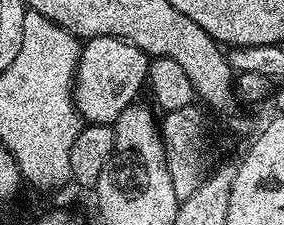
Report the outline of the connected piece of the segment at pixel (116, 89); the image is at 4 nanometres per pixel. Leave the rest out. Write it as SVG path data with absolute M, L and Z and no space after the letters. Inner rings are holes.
M92 37L81 46L74 72L74 105L83 122L91 125L113 125L114 120L130 105L148 81L151 58L140 47L115 37Z

